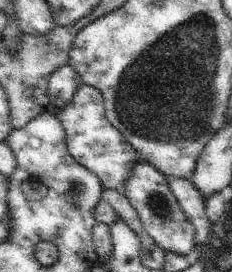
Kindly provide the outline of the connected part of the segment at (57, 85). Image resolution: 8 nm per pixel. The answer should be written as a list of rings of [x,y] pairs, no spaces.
[[[69,63],[55,70],[48,82],[49,109],[56,114],[73,98],[81,83],[83,83],[81,75]]]

